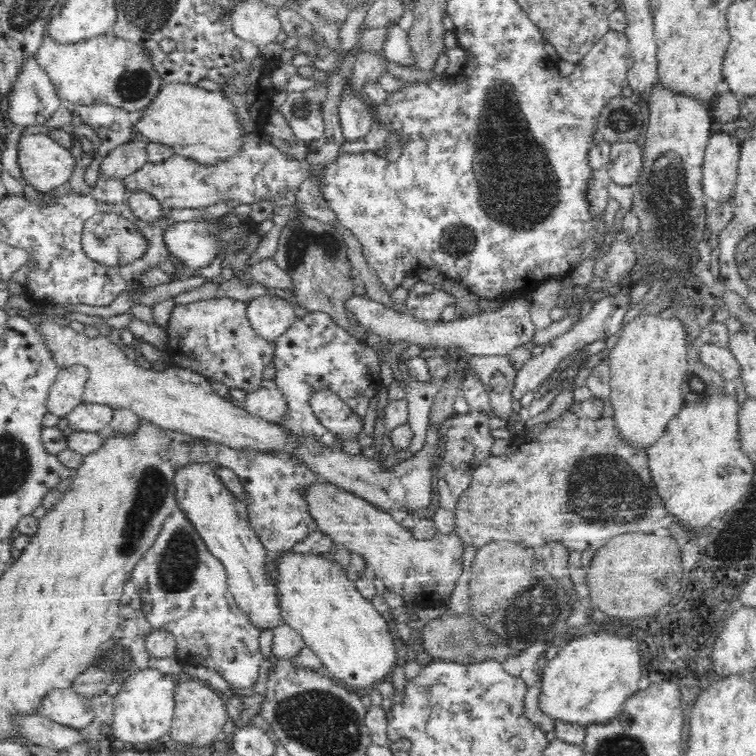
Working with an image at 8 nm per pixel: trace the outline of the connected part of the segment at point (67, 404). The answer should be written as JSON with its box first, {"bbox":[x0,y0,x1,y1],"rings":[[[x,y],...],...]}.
{"bbox":[47,366,90,419],"rings":[[[84,366],[60,371],[49,391],[47,410],[60,419],[66,419],[74,408],[83,404],[84,390],[90,372]]]}

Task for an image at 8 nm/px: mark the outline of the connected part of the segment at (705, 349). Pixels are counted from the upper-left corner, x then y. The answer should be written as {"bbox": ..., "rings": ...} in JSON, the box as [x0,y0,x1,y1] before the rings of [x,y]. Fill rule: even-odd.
{"bbox":[700,344,742,382],"rings":[[[703,344],[700,348],[701,363],[716,370],[726,381],[735,382],[742,375],[742,367],[738,357],[727,345]]]}

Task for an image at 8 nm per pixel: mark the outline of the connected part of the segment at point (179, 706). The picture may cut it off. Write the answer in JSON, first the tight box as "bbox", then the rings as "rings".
{"bbox":[168,678,230,748],"rings":[[[182,678],[177,684],[174,690],[174,696],[176,706],[174,708],[174,720],[168,732],[170,738],[177,742],[194,746],[195,748],[211,746],[212,742],[217,740],[216,736],[226,726],[226,722],[230,720],[222,698],[214,692],[212,686],[209,686],[204,681],[186,678]]]}

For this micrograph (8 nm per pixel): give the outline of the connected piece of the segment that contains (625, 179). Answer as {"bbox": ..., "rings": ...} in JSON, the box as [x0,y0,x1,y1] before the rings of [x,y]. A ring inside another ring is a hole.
{"bbox":[606,141,644,187],"rings":[[[637,141],[612,143],[606,166],[611,182],[624,187],[639,184],[644,169],[644,151]]]}

